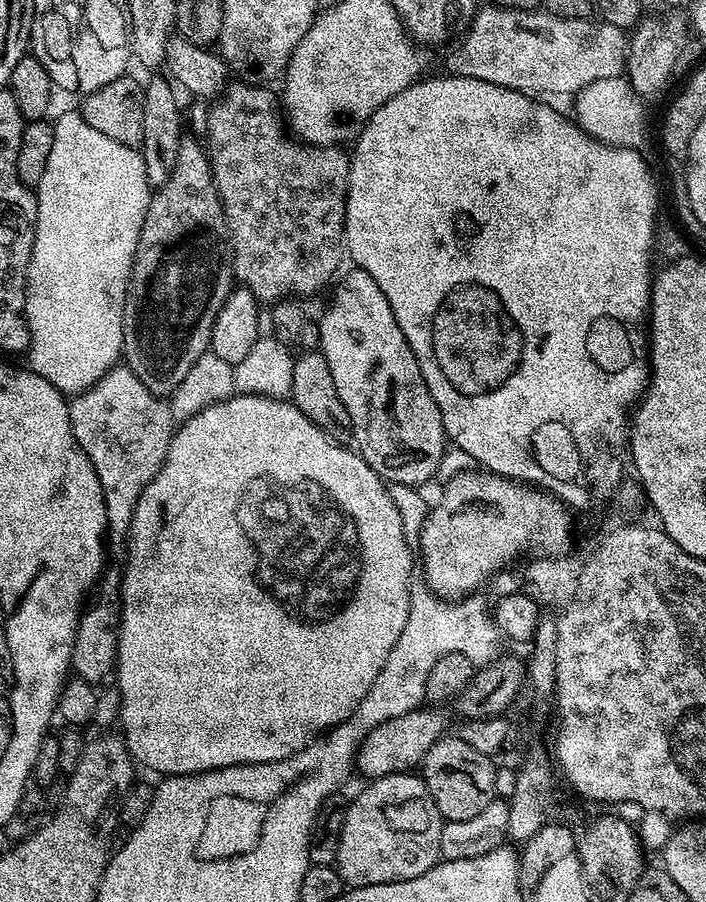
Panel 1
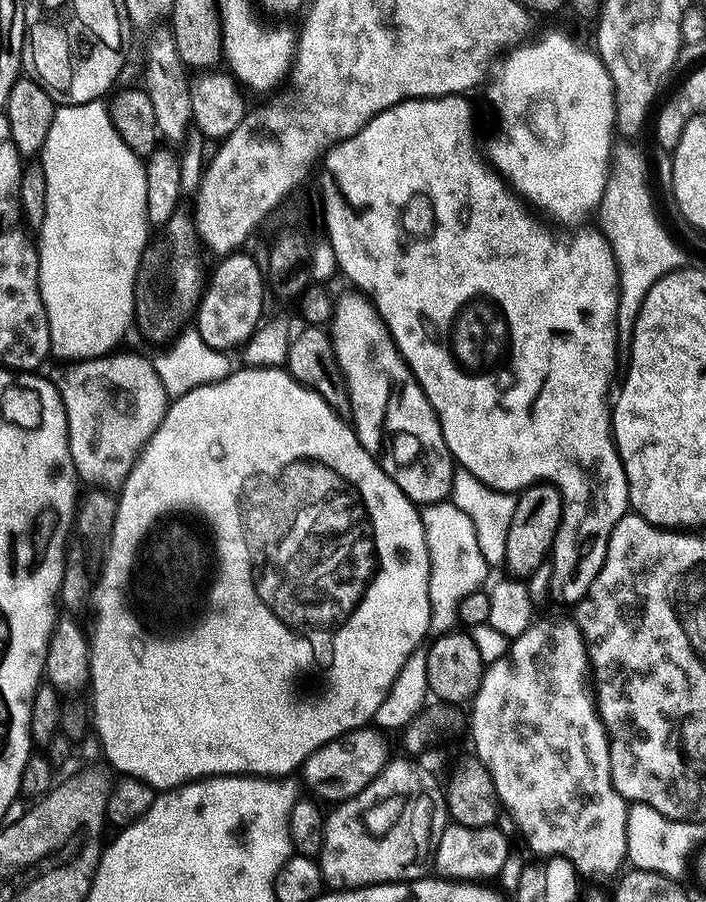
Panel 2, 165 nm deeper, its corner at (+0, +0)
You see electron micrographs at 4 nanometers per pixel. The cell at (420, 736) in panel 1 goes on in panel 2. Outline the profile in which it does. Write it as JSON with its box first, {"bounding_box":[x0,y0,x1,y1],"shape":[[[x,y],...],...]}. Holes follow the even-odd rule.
{"bounding_box":[302,726,390,802],"shape":[[[365,726],[355,728],[314,750],[310,758],[306,758],[302,765],[304,772],[304,784],[309,788],[311,795],[317,801],[332,800],[339,802],[354,798],[388,764],[390,753],[388,753],[388,744],[384,741],[385,733],[375,726]]]}

